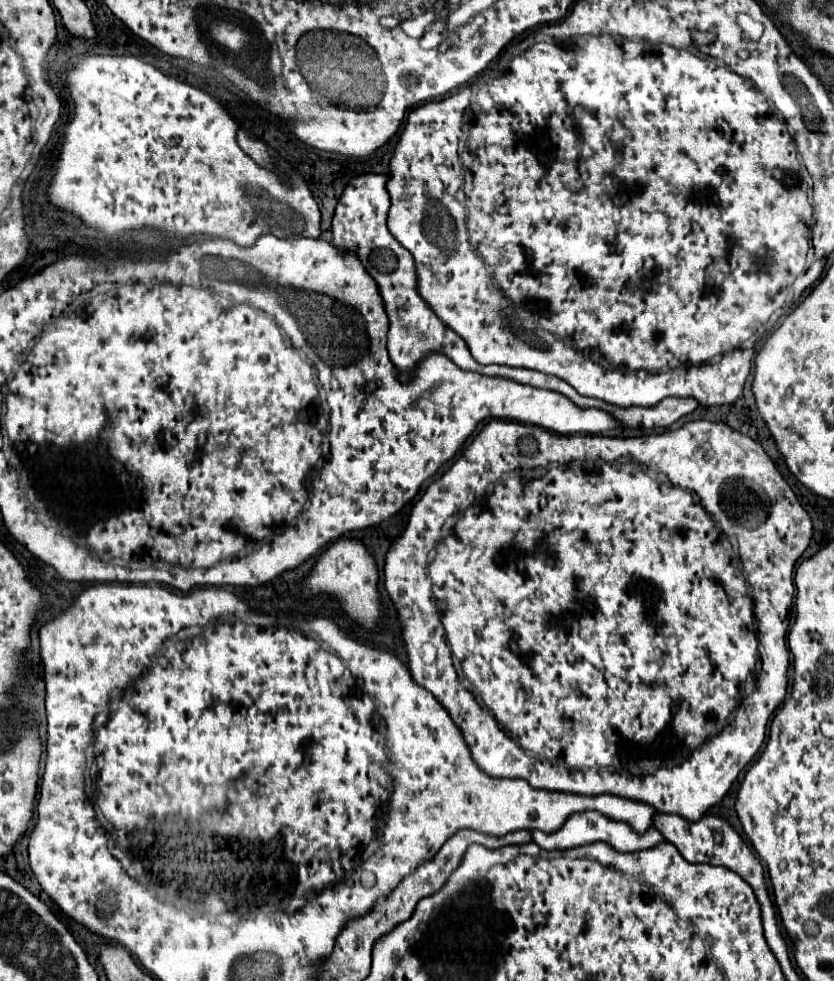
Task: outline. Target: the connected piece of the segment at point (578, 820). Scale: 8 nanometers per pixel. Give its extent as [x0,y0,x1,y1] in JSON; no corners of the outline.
[533,812,665,852]

